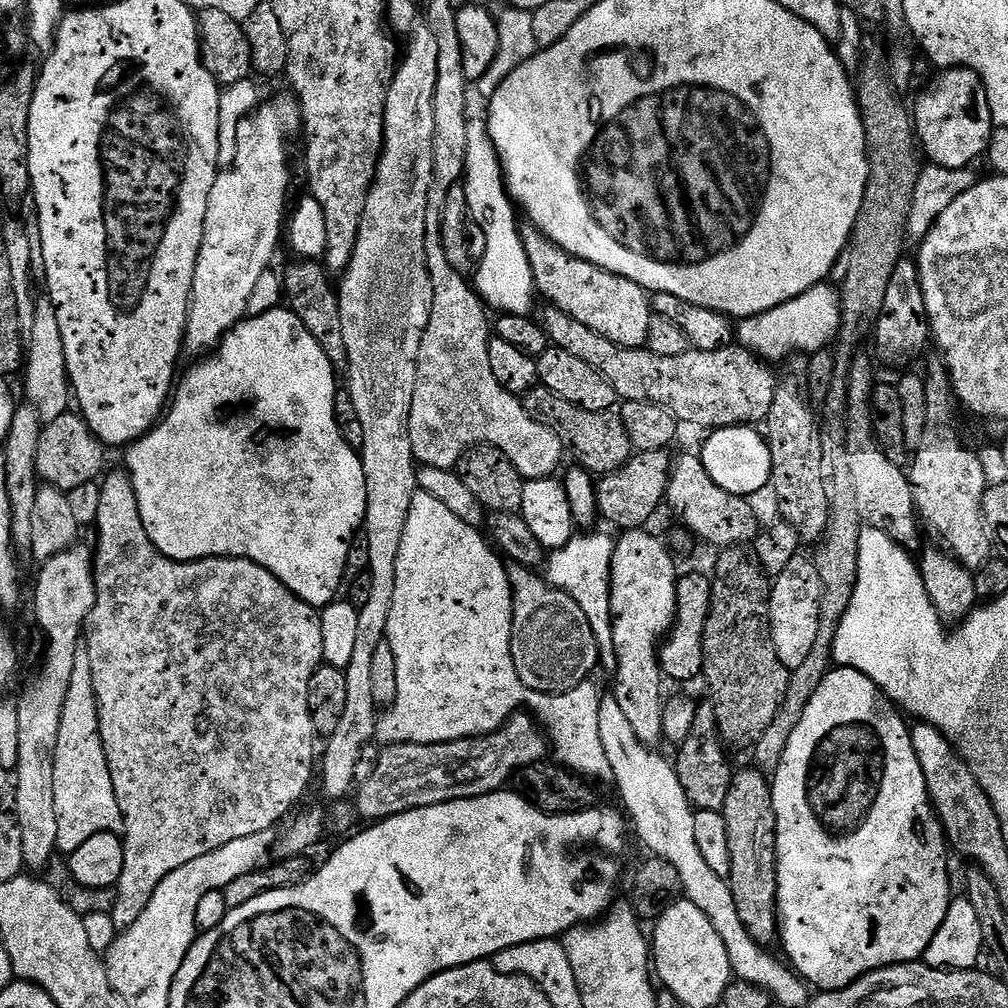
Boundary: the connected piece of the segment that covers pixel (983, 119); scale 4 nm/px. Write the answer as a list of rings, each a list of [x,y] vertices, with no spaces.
[[[949,68],[939,73],[940,77],[933,82],[920,96],[916,108],[914,104],[914,127],[919,147],[929,161],[947,168],[966,168],[975,165],[975,160],[985,155],[988,143],[994,131],[990,102],[982,78],[972,68]]]

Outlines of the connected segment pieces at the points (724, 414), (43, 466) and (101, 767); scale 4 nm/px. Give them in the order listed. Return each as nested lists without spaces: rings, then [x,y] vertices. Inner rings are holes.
[[[548,306],[545,307],[542,323],[544,333],[547,334],[551,347],[566,350],[566,354],[574,354],[574,358],[582,358],[590,362],[614,386],[617,397],[626,400],[650,400],[654,404],[662,405],[676,415],[681,425],[693,424],[703,430],[717,428],[735,428],[737,426],[756,426],[767,421],[770,406],[774,406],[774,394],[778,383],[778,376],[771,372],[769,365],[761,360],[755,352],[748,351],[743,346],[733,346],[722,350],[706,350],[697,352],[690,350],[674,358],[662,358],[643,348],[620,348],[610,338],[602,338],[602,334],[591,332],[578,318],[570,318],[562,310]]]
[[[70,410],[62,414],[62,418],[54,418],[54,422],[44,424],[38,438],[37,477],[45,485],[70,493],[74,486],[84,486],[86,482],[101,479],[105,471],[104,452],[106,445],[90,430],[84,417]]]
[[[84,642],[74,654],[74,675],[70,677],[70,690],[66,690],[62,726],[58,726],[58,754],[54,754],[54,810],[58,813],[56,847],[64,854],[78,850],[86,838],[99,832],[120,834],[124,831],[124,815],[114,794],[114,782],[110,782],[110,766],[100,737],[94,674],[90,674],[90,654]]]

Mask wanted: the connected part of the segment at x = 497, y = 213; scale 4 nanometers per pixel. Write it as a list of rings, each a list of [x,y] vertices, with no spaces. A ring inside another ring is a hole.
[[[473,115],[466,126],[466,162],[462,183],[466,190],[471,223],[475,227],[477,224],[484,235],[484,253],[481,256],[479,253],[478,263],[474,268],[474,287],[477,293],[491,307],[493,304],[500,308],[496,310],[501,313],[529,315],[533,311],[532,299],[537,299],[538,296],[534,274],[530,270],[530,258],[520,237],[521,225],[516,224],[517,209],[504,183],[504,168],[500,165],[498,150],[490,138],[488,121],[483,115]]]

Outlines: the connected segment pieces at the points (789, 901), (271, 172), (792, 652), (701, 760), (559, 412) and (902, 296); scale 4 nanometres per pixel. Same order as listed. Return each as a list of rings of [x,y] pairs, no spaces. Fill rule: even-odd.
[[[833,667],[818,686],[818,690],[814,690],[814,698],[810,698],[806,710],[802,710],[802,718],[798,722],[798,726],[794,726],[794,734],[790,734],[790,743],[786,746],[786,754],[782,754],[782,762],[778,766],[776,773],[771,777],[770,783],[772,785],[774,814],[776,815],[776,918],[778,921],[778,940],[781,945],[784,943],[784,952],[788,955],[786,957],[787,963],[791,965],[796,975],[811,985],[813,989],[836,992],[839,988],[850,986],[858,978],[862,978],[879,968],[889,968],[895,964],[911,964],[919,961],[923,957],[924,951],[930,946],[934,934],[938,934],[938,926],[942,926],[942,922],[946,918],[948,908],[952,905],[954,899],[954,893],[952,893],[952,884],[948,881],[948,852],[950,853],[950,845],[944,835],[944,826],[940,823],[932,807],[932,801],[928,798],[928,787],[926,786],[926,778],[922,774],[920,759],[918,754],[914,754],[910,724],[902,715],[901,709],[897,708],[885,696],[883,690],[873,680],[866,678],[866,674],[862,674],[853,668]]]
[[[291,95],[276,96],[272,101],[261,103],[260,107],[256,109],[250,122],[243,125],[240,133],[240,138],[236,142],[236,160],[227,170],[221,171],[217,175],[214,182],[214,190],[210,190],[210,198],[206,206],[206,222],[204,223],[204,233],[202,234],[202,246],[198,254],[198,262],[194,270],[194,282],[192,283],[192,302],[188,306],[188,325],[184,331],[184,348],[187,351],[200,352],[199,354],[208,354],[213,350],[219,348],[220,341],[223,340],[224,335],[231,330],[233,326],[245,319],[248,311],[248,303],[255,287],[258,284],[259,276],[270,268],[272,263],[272,255],[276,252],[276,247],[282,244],[282,233],[286,228],[286,208],[284,212],[284,203],[290,200],[288,194],[288,185],[290,179],[290,169],[288,170],[288,139],[292,135],[301,131],[302,125],[300,123],[300,105],[296,103]]]
[[[801,554],[792,559],[786,570],[782,570],[772,580],[772,597],[768,607],[770,630],[774,650],[789,670],[802,666],[806,662],[810,650],[814,650],[814,642],[818,638],[820,625],[820,599],[822,598],[822,578],[818,578],[815,559]]]
[[[704,702],[697,707],[694,726],[690,726],[690,734],[686,734],[684,741],[678,745],[677,752],[680,753],[674,756],[674,767],[678,782],[682,782],[682,790],[686,790],[686,798],[693,809],[723,813],[726,794],[730,794],[734,765],[728,761],[729,753],[724,741],[720,739],[718,718],[712,703]]]
[[[543,386],[523,393],[522,403],[535,420],[540,420],[550,430],[554,430],[556,437],[564,443],[565,449],[570,450],[571,455],[573,452],[580,459],[577,461],[593,474],[617,472],[634,455],[630,434],[626,432],[626,426],[615,411],[582,410],[574,406],[574,402],[558,398],[558,394]]]
[[[901,258],[898,266],[894,266],[894,274],[890,274],[890,286],[886,286],[886,298],[884,299],[884,309],[878,314],[876,323],[874,325],[874,333],[876,332],[876,356],[875,359],[885,364],[888,368],[904,368],[900,370],[908,370],[912,363],[927,350],[928,344],[930,348],[930,329],[928,326],[928,315],[926,314],[926,298],[922,298],[922,286],[920,285],[920,269],[915,259],[908,260],[909,258]]]

